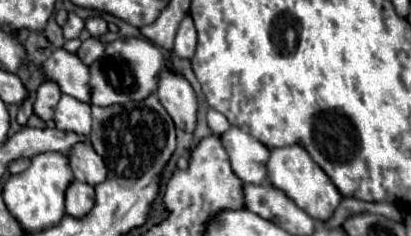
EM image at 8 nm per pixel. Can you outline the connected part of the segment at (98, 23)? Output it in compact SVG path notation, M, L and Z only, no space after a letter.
M90 17L86 19L86 29L90 31L92 37L100 37L108 31L108 23L102 17Z

